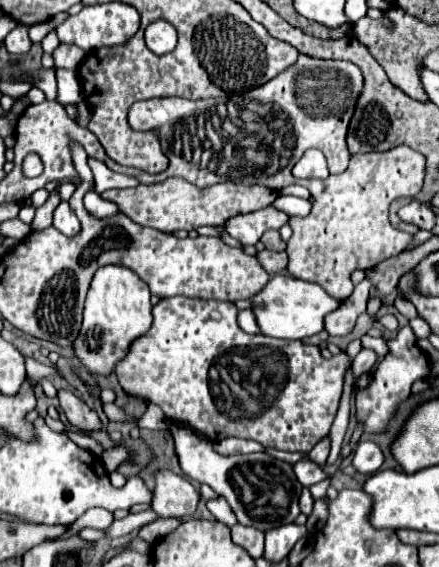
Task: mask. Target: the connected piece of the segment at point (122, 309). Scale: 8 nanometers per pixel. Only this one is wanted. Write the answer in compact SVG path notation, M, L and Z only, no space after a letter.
M107 266L95 272L87 300L85 318L79 336L73 342L73 354L95 376L109 376L127 356L129 346L151 328L151 294L147 284L129 268Z

